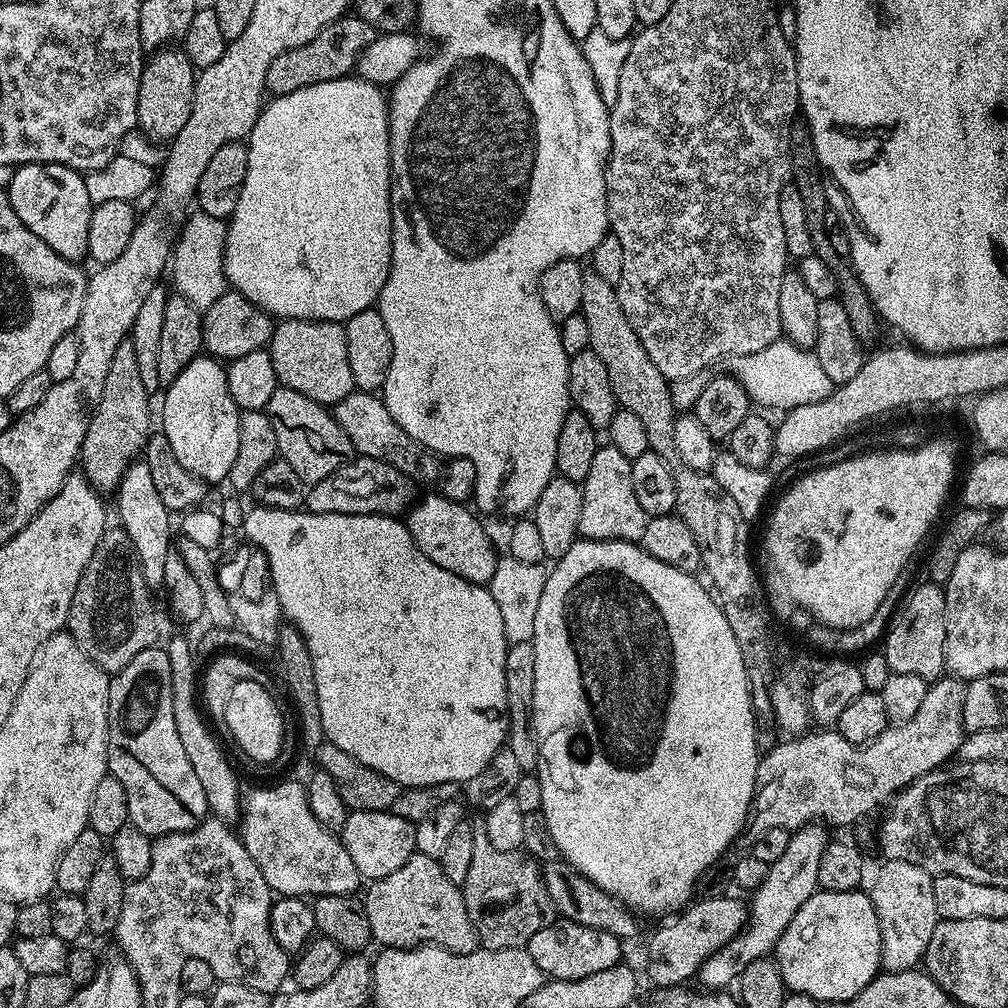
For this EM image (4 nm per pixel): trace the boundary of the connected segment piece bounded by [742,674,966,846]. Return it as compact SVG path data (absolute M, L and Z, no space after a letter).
M951 674L931 681L926 690L926 698L922 698L922 706L914 713L914 718L901 724L889 723L888 729L868 744L850 742L835 730L812 730L799 738L781 739L769 752L759 757L756 765L752 810L742 833L744 844L752 845L758 834L775 828L785 828L787 832L793 833L797 828L805 828L806 825L817 822L825 826L852 824L855 820L870 815L879 804L887 805L906 785L913 784L935 768L945 767L957 755L966 735L962 718L965 687L965 681L957 680Z

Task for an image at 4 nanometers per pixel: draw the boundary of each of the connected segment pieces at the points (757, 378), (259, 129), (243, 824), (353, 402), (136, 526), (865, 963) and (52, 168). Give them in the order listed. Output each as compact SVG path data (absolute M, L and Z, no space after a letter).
M786 338L776 340L766 350L754 354L731 357L731 375L746 390L749 401L756 404L784 404L783 406L806 406L827 398L834 385L822 370L815 351L799 348Z
M349 74L294 90L294 94L282 94L269 99L260 109L252 133L246 137L248 165L246 182L242 182L242 194L238 194L238 206L227 221L228 233L224 247L224 273L229 285L250 302L254 302L273 318L290 320L334 320L343 322L362 314L379 301L382 286L386 286L390 258L392 257L392 159L390 158L390 126L388 125L388 96L379 84L371 84Z
M289 778L281 784L272 784L269 788L256 788L245 795L242 800L242 811L238 821L238 835L250 858L261 870L263 878L272 888L273 893L280 896L299 896L301 898L315 898L326 894L353 895L356 887L362 884L362 878L351 861L339 837L332 833L312 814L309 802L306 800L306 786L296 778Z
M353 390L342 402L334 405L334 415L338 426L350 434L350 442L356 447L357 453L370 458L378 458L398 470L402 470L413 481L425 480L428 484L441 484L439 495L468 502L473 499L476 490L476 471L474 462L459 458L441 458L428 449L423 448L417 440L410 438L394 418L390 418L390 410L379 395L371 392Z
M142 458L133 460L126 474L122 474L114 499L116 499L116 512L120 515L119 527L124 529L130 542L136 547L136 557L146 586L150 590L163 589L166 556L174 548L174 535L172 536L174 520L162 498L158 498L158 489L154 487L154 482L150 478L150 466L146 466Z
M816 891L809 900L802 902L802 910L790 918L790 926L778 938L774 959L784 979L788 992L806 994L818 1002L824 1000L849 1000L863 990L881 971L882 934L878 930L878 914L867 891L826 892Z
M22 164L13 171L6 185L14 214L18 214L18 218L22 218L29 230L38 234L54 254L73 262L83 261L88 256L88 231L94 199L84 180L87 179L81 173L61 164Z

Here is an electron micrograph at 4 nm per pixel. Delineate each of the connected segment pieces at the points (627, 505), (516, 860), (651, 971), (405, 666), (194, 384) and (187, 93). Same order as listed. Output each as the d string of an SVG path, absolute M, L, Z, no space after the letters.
M608 442L606 446L597 447L590 465L590 471L586 473L586 479L582 481L582 514L578 517L578 533L586 540L631 540L639 542L642 534L646 534L646 526L650 517L646 510L638 503L634 494L634 482L630 479L632 461L618 450L615 444Z
M480 826L474 827L474 862L470 862L462 891L476 939L485 948L524 948L538 930L558 919L554 902L544 885L541 865L523 850L497 850Z
M731 895L697 899L679 914L673 915L648 940L648 976L656 988L679 988L695 977L702 965L736 939L748 923L749 909Z
M256 504L244 516L244 532L248 535L247 543L255 546L264 552L269 564L270 588L274 593L274 598L280 604L280 611L283 619L300 632L305 639L306 646L309 647L310 658L313 659L314 682L317 683L319 709L322 712L322 726L324 727L324 739L329 744L338 746L338 750L346 750L362 766L370 766L370 770L378 770L378 774L386 774L386 778L394 778L394 782L400 784L401 789L425 788L435 784L459 784L463 785L464 780L475 781L482 770L486 770L486 762L498 754L500 748L505 747L508 738L508 699L506 698L506 654L509 650L509 642L506 634L502 630L502 610L498 610L498 602L494 602L492 593L483 584L466 582L466 578L458 578L458 574L450 574L450 570L442 570L442 566L437 566L418 550L414 538L410 534L407 523L403 519L395 516L371 516L370 514L314 514L307 510L282 510L272 508L268 504Z
M207 354L195 356L163 392L164 409L160 412L164 419L162 431L178 462L209 486L215 486L219 480L227 481L230 466L234 466L234 457L238 454L241 413L234 398L230 398L227 367Z
M169 46L153 51L147 57L138 86L136 122L139 131L157 142L171 142L190 118L197 75L183 47Z

